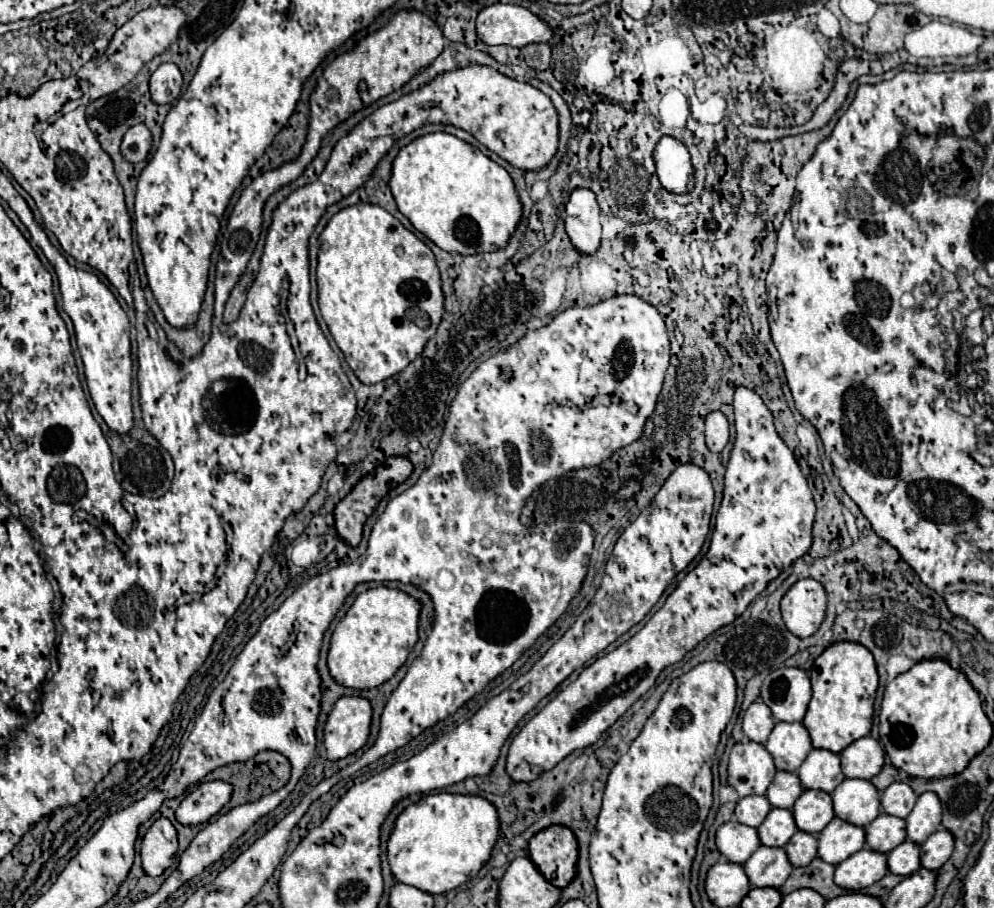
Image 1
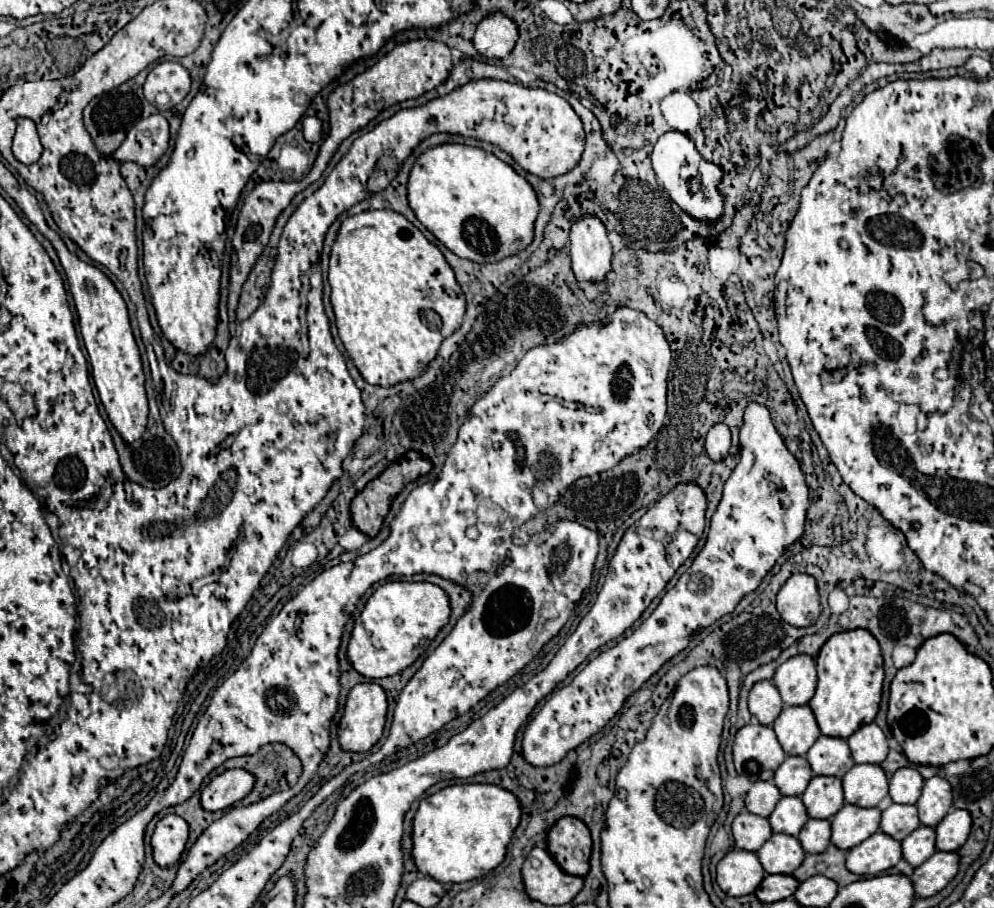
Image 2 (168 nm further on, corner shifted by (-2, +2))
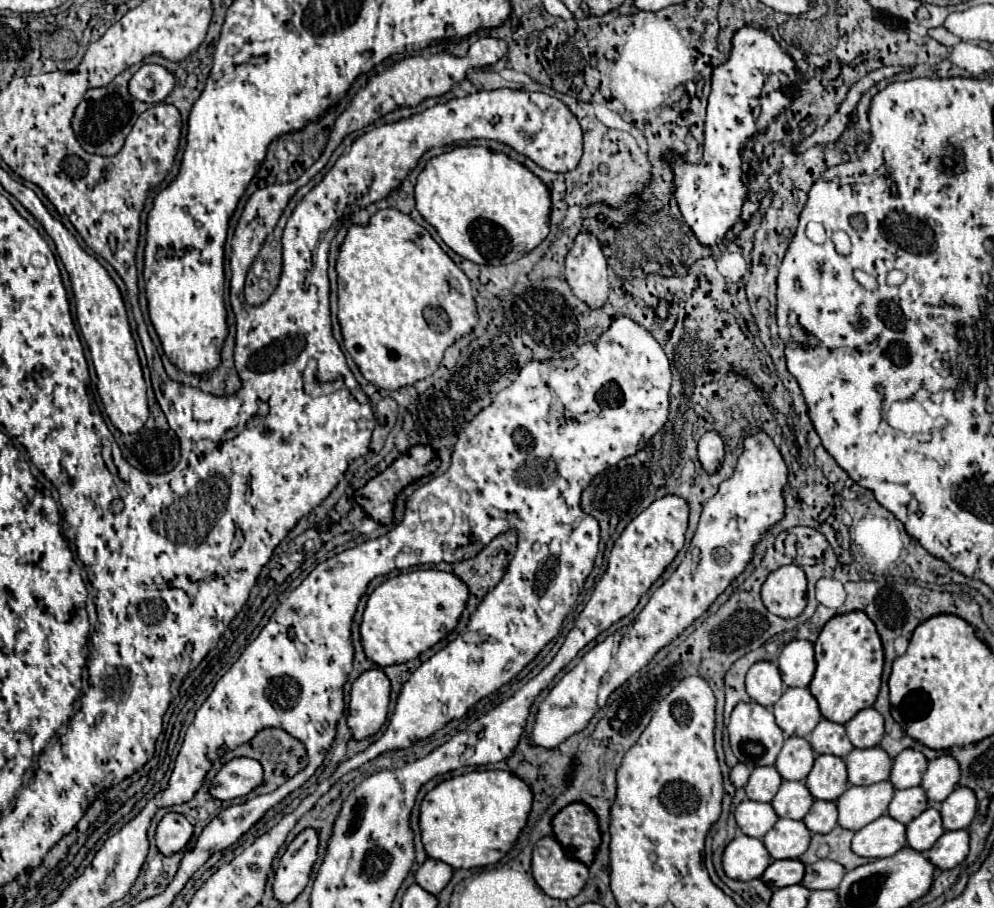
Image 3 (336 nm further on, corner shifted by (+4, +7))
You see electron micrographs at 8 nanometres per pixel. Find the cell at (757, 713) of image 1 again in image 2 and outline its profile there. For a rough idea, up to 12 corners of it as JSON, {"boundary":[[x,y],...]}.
{"boundary":[[771,680],[751,688],[749,712],[771,726],[781,710],[781,696]]}

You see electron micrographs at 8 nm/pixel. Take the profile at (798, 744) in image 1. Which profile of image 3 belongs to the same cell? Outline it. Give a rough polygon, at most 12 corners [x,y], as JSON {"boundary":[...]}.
{"boundary":[[787,687],[773,705],[785,737],[809,737],[821,721],[807,687]]}

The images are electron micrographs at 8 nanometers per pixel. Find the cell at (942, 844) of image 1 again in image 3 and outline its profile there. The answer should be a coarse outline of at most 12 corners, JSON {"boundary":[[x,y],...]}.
{"boundary":[[969,787],[941,803],[947,831],[967,829],[977,811],[977,797]]}

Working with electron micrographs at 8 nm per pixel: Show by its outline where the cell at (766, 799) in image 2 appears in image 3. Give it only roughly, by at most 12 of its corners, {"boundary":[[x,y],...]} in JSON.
{"boundary":[[775,765],[755,767],[745,785],[747,797],[769,803],[781,775]]}

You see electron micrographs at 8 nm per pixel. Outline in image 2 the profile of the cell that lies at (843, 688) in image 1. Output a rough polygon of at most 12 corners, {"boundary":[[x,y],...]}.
{"boundary":[[867,630],[833,634],[809,702],[825,736],[877,716],[883,658]]}

